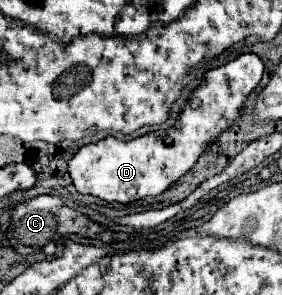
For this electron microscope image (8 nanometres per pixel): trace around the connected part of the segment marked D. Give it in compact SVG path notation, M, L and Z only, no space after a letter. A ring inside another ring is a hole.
M241 54L239 58L209 70L207 80L193 92L185 104L175 126L143 134L133 140L117 140L107 136L95 144L81 146L69 160L69 174L81 194L99 196L107 202L129 204L147 196L163 194L187 170L193 168L197 158L241 116L247 96L255 90L263 76L263 62L255 54Z

